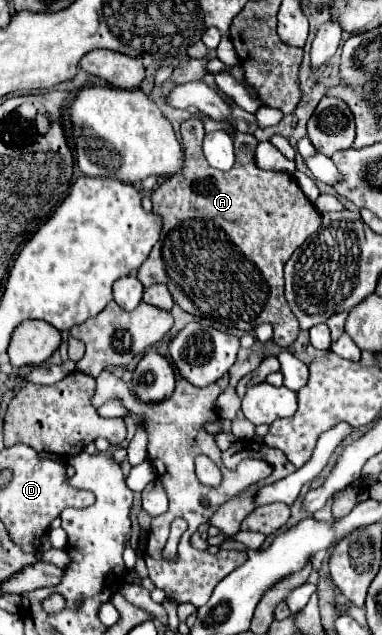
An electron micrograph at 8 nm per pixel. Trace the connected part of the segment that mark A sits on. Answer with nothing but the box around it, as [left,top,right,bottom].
[137,116,321,348]

